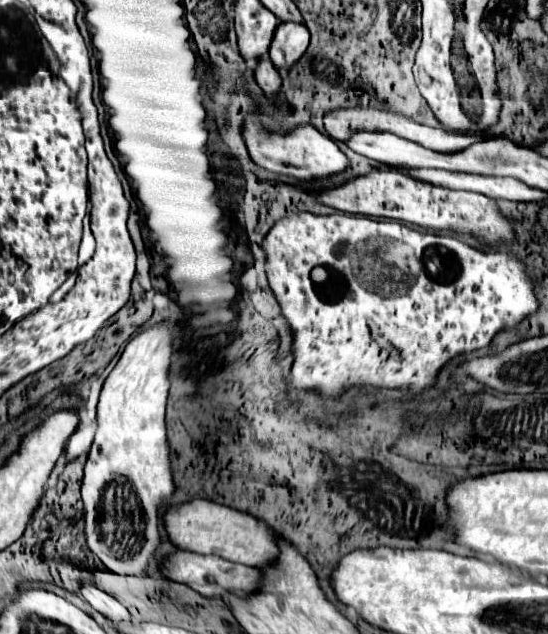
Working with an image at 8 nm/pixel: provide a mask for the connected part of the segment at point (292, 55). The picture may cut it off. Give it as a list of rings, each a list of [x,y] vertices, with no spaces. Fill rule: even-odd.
[[[279,25],[269,47],[269,59],[281,77],[303,57],[309,45],[309,31],[305,25]]]

